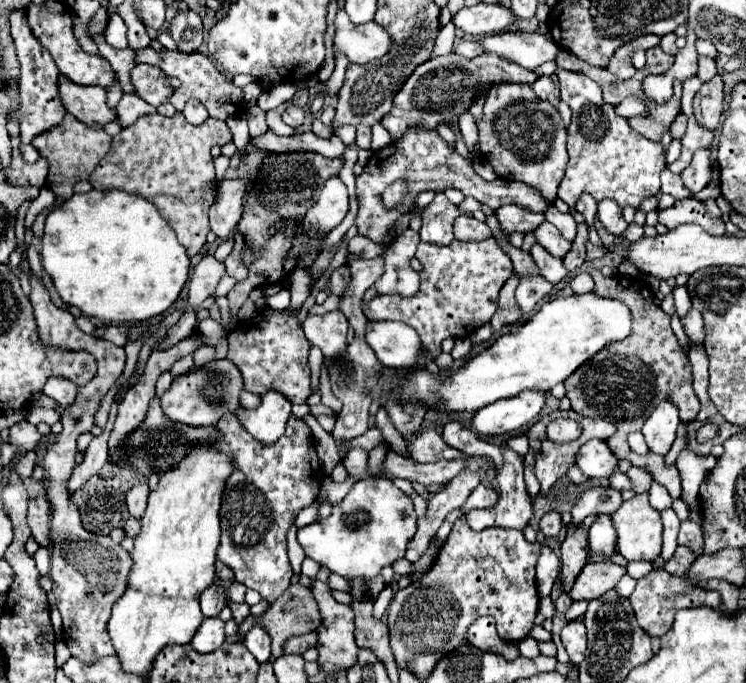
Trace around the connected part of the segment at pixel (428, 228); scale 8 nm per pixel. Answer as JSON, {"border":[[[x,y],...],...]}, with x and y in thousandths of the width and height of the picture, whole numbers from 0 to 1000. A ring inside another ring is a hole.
{"border":[[[586,284],[583,293],[567,307],[564,351],[578,357],[605,357],[607,354],[607,325],[615,316],[613,302],[599,293],[597,284]]]}

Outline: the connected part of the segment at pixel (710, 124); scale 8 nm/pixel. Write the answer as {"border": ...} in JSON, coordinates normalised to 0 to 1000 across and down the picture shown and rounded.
{"border":[[[958,111],[956,117],[945,120],[940,132],[932,138],[929,167],[937,184],[948,190],[961,190],[966,164],[969,164],[969,117],[966,111]]]}

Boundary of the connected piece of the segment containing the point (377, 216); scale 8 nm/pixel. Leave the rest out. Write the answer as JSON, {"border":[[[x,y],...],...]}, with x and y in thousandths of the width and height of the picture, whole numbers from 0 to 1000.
{"border":[[[548,190],[548,196],[543,196],[543,202],[538,202],[538,208],[527,208],[519,217],[500,223],[492,243],[487,246],[487,255],[479,261],[481,310],[479,310],[476,328],[479,328],[481,340],[487,346],[497,348],[500,354],[511,354],[511,348],[519,343],[519,337],[529,328],[529,322],[539,313],[538,305],[516,307],[516,302],[511,296],[513,278],[529,264],[546,265],[548,281],[546,296],[552,296],[552,302],[556,300],[562,283],[572,278],[588,283],[598,275],[613,275],[623,287],[634,287],[637,293],[642,293],[650,302],[669,305],[669,302],[690,296],[690,299],[717,307],[717,310],[731,310],[736,302],[736,296],[731,296],[720,278],[714,278],[712,272],[706,272],[701,266],[677,264],[677,261],[650,266],[645,258],[639,258],[631,237],[618,231],[613,223],[607,223],[588,196],[580,196],[578,190]]]}

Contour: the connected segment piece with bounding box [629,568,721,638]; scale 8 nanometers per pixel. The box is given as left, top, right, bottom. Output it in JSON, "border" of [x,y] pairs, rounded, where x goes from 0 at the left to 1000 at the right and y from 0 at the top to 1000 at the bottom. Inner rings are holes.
{"border":[[[878,832],[867,843],[862,843],[854,852],[854,861],[843,873],[846,887],[851,893],[857,917],[870,928],[870,931],[889,931],[894,922],[902,917],[905,896],[913,890],[937,890],[937,887],[950,887],[950,890],[966,890],[966,873],[956,864],[945,864],[937,858],[929,858],[902,840],[897,840],[891,832]]]}

